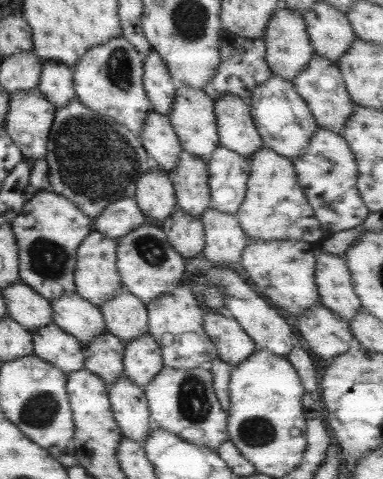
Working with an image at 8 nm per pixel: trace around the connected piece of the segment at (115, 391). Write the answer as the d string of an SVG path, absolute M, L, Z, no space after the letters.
M122 374L117 382L109 385L108 395L112 406L113 419L117 422L121 435L143 445L144 440L148 437L147 435L151 433L151 428L154 427L144 389Z

